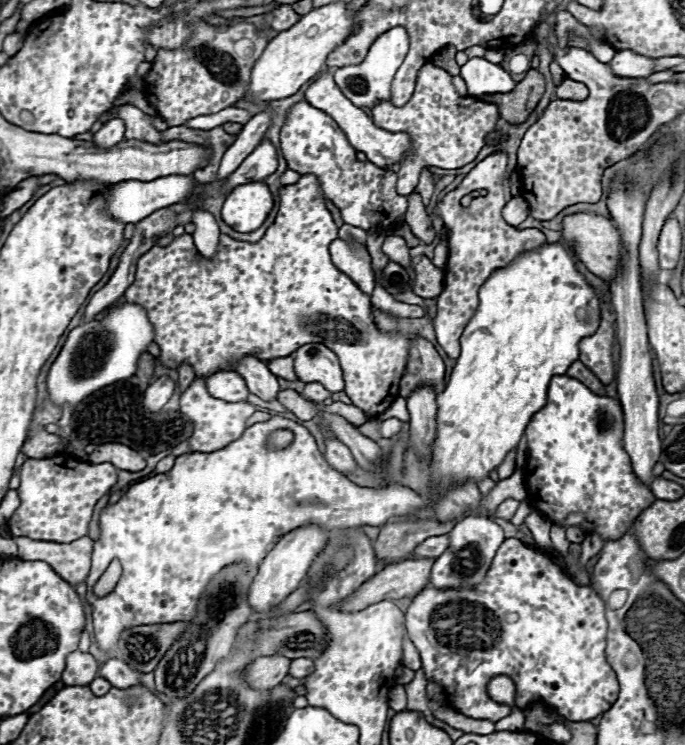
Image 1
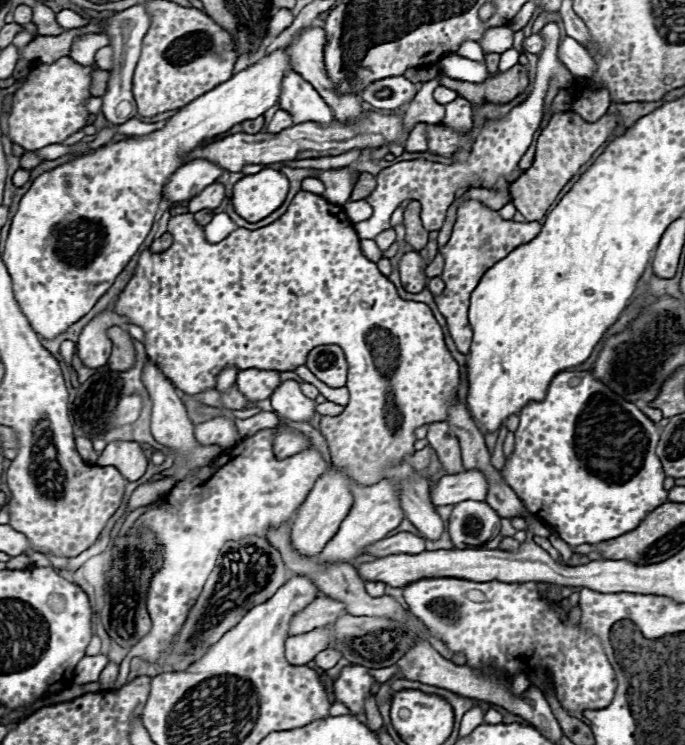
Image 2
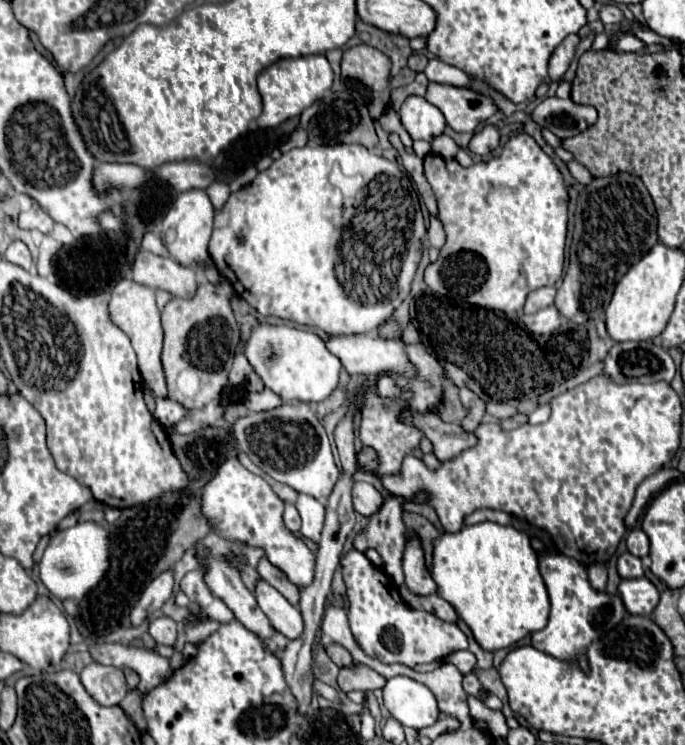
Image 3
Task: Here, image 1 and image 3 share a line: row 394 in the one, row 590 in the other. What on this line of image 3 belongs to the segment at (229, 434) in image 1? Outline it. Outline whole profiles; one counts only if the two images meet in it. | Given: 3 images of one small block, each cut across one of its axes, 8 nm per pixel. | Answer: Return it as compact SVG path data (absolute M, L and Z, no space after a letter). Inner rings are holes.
M196 568L192 572L188 572L182 582L180 582L180 590L188 596L188 600L200 610L204 612L208 618L214 618L218 620L220 624L224 622L230 622L234 618L234 612L220 600L216 598L206 580L204 580L204 574L206 574L206 568Z

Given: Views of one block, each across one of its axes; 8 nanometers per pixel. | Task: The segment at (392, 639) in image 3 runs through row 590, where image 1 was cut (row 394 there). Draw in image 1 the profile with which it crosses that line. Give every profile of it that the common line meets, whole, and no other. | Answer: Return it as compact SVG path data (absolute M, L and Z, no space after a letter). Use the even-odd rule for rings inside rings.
M304 174L296 184L280 190L276 222L254 244L222 234L216 254L204 258L198 254L192 234L182 234L174 238L172 244L152 246L142 254L136 280L126 290L124 298L126 302L138 302L138 306L146 310L150 324L154 326L154 340L160 346L160 362L166 368L178 368L182 362L188 362L194 368L196 378L206 380L216 372L234 370L238 358L256 356L262 362L270 362L294 354L298 346L320 342L340 358L346 382L344 392L354 406L364 410L368 418L376 418L386 410L388 396L406 370L412 340L404 332L380 332L374 322L370 296L362 294L356 282L332 264L328 246L338 238L338 226L324 202L318 178Z

